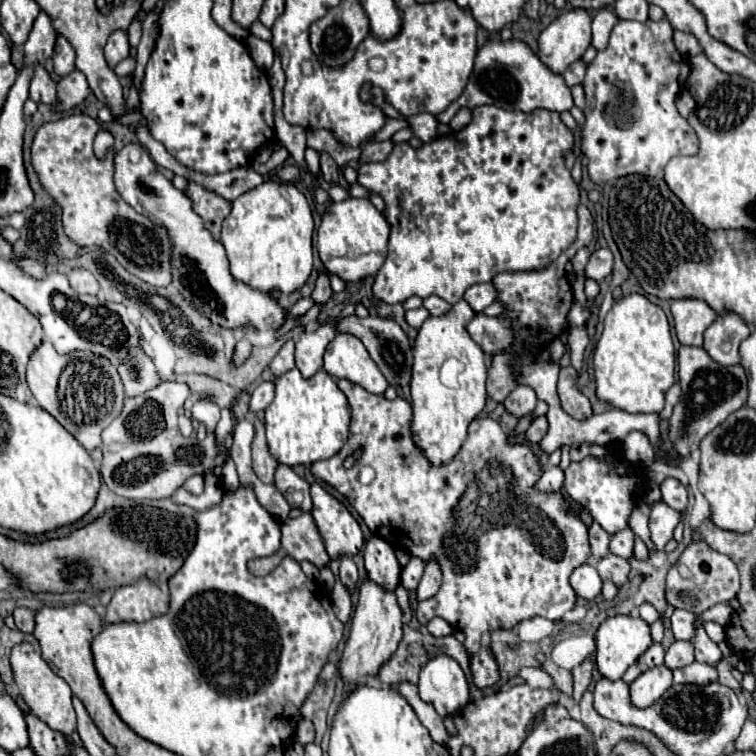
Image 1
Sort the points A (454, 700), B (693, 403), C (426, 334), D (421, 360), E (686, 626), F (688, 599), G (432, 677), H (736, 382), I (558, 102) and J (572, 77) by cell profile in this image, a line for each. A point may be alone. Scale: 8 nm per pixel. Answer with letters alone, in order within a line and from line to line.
A G
B H
C D
E
F
I
J

